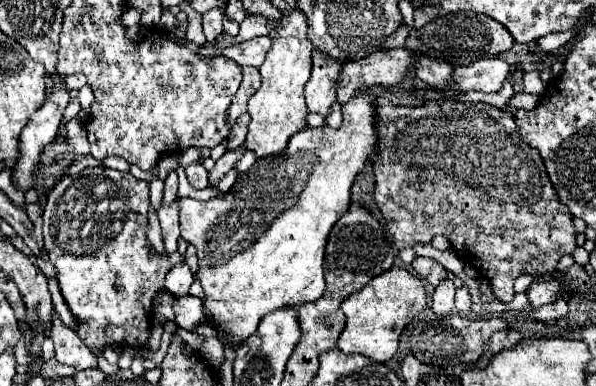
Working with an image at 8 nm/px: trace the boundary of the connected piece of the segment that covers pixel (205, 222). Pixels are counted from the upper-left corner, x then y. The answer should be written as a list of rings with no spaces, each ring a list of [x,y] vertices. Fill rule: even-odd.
[[[370,87],[370,89],[362,89],[358,91],[348,103],[342,105],[342,125],[338,129],[332,129],[328,125],[324,127],[316,127],[316,129],[304,129],[300,133],[296,133],[290,143],[288,149],[280,155],[272,155],[272,157],[264,157],[260,161],[254,163],[254,167],[246,173],[242,173],[236,183],[232,185],[232,189],[224,195],[224,197],[216,197],[210,201],[196,201],[196,199],[188,199],[188,197],[178,197],[178,207],[180,207],[180,229],[182,229],[182,237],[192,243],[196,247],[196,255],[198,255],[198,273],[196,279],[200,281],[202,289],[204,289],[204,321],[210,327],[214,327],[218,331],[218,337],[226,335],[230,339],[232,345],[244,343],[250,335],[256,333],[258,323],[262,321],[264,315],[282,309],[282,307],[296,307],[296,305],[304,305],[310,303],[318,297],[322,297],[324,293],[324,249],[326,249],[326,239],[328,233],[332,229],[332,225],[338,221],[338,217],[348,209],[350,205],[350,187],[356,179],[356,173],[360,173],[360,169],[364,169],[364,165],[368,161],[372,161],[376,157],[376,135],[374,135],[374,99],[382,93],[382,87]]]

